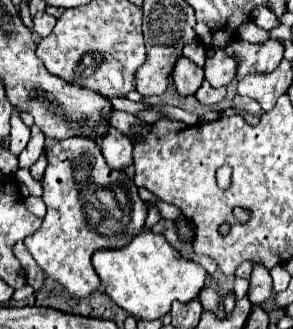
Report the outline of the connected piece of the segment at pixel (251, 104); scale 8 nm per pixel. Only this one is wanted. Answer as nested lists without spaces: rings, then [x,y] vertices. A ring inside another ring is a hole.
[[[236,95],[236,97],[234,97],[234,107],[238,107],[242,113],[252,113],[252,115],[260,115],[260,113],[262,113],[260,105],[258,105],[254,99],[250,99],[250,97],[240,97],[240,95]]]

